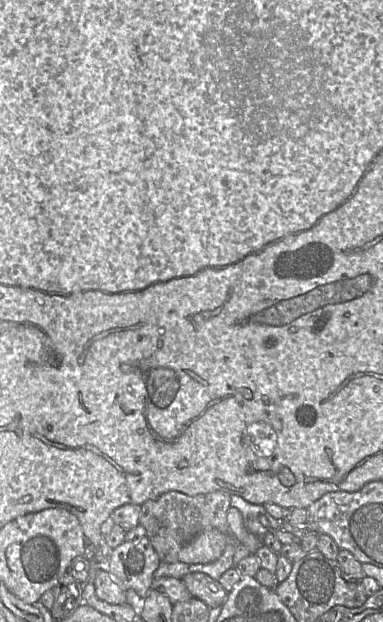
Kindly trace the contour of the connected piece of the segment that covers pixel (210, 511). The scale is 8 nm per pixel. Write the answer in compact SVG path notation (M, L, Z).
M170 491L140 505L139 524L145 528L146 537L149 538L160 561L175 563L178 562L182 547L202 531L217 529L223 534L228 533L227 513L230 507L228 492L214 491L189 496L181 492Z

